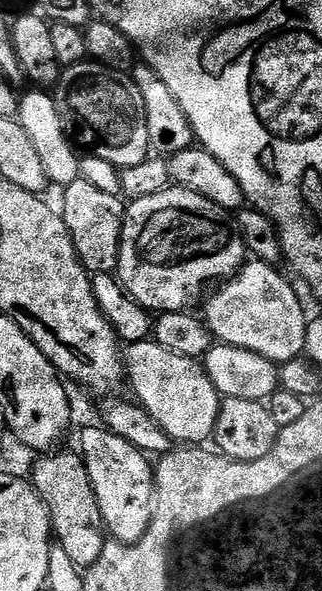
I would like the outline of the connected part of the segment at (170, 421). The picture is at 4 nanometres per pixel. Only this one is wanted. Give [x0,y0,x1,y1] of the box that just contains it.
[123,340,223,444]

